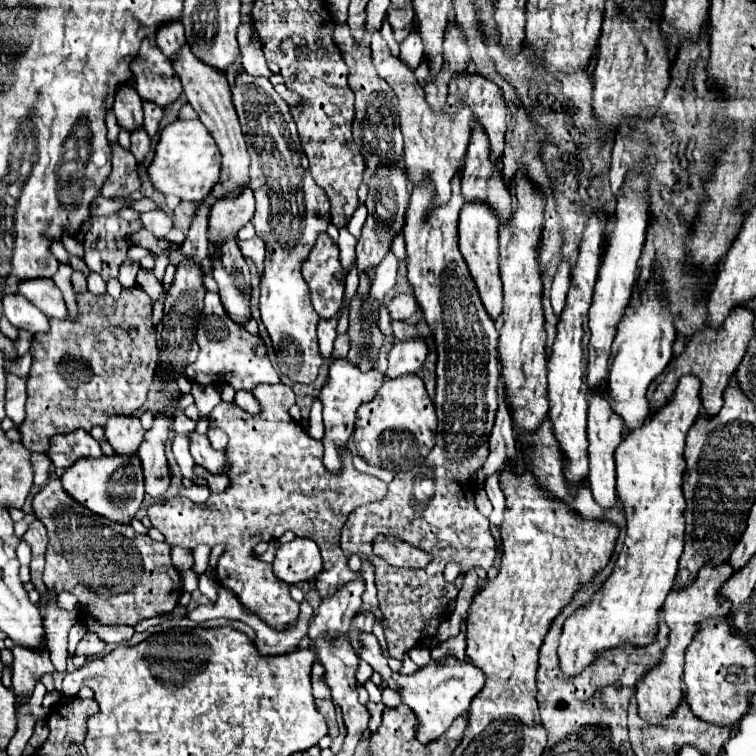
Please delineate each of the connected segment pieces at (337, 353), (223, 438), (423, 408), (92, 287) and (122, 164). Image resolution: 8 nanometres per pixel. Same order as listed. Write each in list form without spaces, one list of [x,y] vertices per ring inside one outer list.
[[[338,335],[338,337],[336,337],[336,343],[334,343],[334,351],[332,351],[332,361],[334,361],[334,359],[342,359],[342,357],[346,357],[348,349],[350,349],[348,335]]]
[[[212,425],[208,427],[208,439],[210,439],[214,449],[224,449],[228,445],[228,435],[222,429],[212,427]]]
[[[404,375],[396,379],[386,379],[376,393],[376,397],[362,405],[358,411],[358,421],[354,429],[354,443],[356,443],[356,455],[362,457],[368,465],[376,465],[382,469],[390,469],[394,473],[400,471],[410,471],[412,467],[418,467],[424,463],[426,455],[434,447],[434,437],[436,437],[436,411],[434,411],[434,401],[428,397],[424,383],[418,375]]]
[[[90,273],[90,277],[88,277],[88,291],[94,293],[94,295],[104,295],[106,283],[104,283],[104,279],[98,273]]]
[[[118,143],[112,145],[112,173],[104,183],[102,195],[106,199],[126,197],[140,189],[140,177],[136,171],[136,159],[130,151],[122,149]]]

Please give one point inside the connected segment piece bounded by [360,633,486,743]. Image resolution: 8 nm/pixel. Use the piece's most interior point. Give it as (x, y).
(437, 695)

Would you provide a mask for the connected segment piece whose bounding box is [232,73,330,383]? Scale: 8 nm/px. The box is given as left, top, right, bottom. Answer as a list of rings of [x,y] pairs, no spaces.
[[[242,73],[236,77],[232,97],[252,161],[250,187],[256,197],[252,225],[256,227],[256,235],[266,243],[264,273],[260,279],[260,319],[272,339],[282,375],[294,383],[312,383],[322,365],[316,337],[320,317],[310,303],[308,285],[300,269],[316,237],[326,231],[330,223],[330,203],[308,171],[308,159],[304,151],[300,151],[300,137],[290,107],[274,91],[272,83]]]

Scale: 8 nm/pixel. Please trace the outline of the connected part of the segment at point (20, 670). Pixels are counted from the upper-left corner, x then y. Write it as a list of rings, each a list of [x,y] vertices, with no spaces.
[[[14,647],[14,675],[12,685],[20,701],[28,701],[36,683],[46,673],[54,673],[54,665],[46,651],[30,651],[24,647]]]

